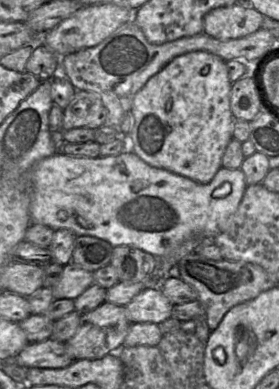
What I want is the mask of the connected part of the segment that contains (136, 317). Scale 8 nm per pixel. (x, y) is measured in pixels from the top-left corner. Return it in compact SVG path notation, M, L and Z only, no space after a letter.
M149 286L137 294L126 306L126 315L131 324L159 324L171 318L173 304L160 287Z

